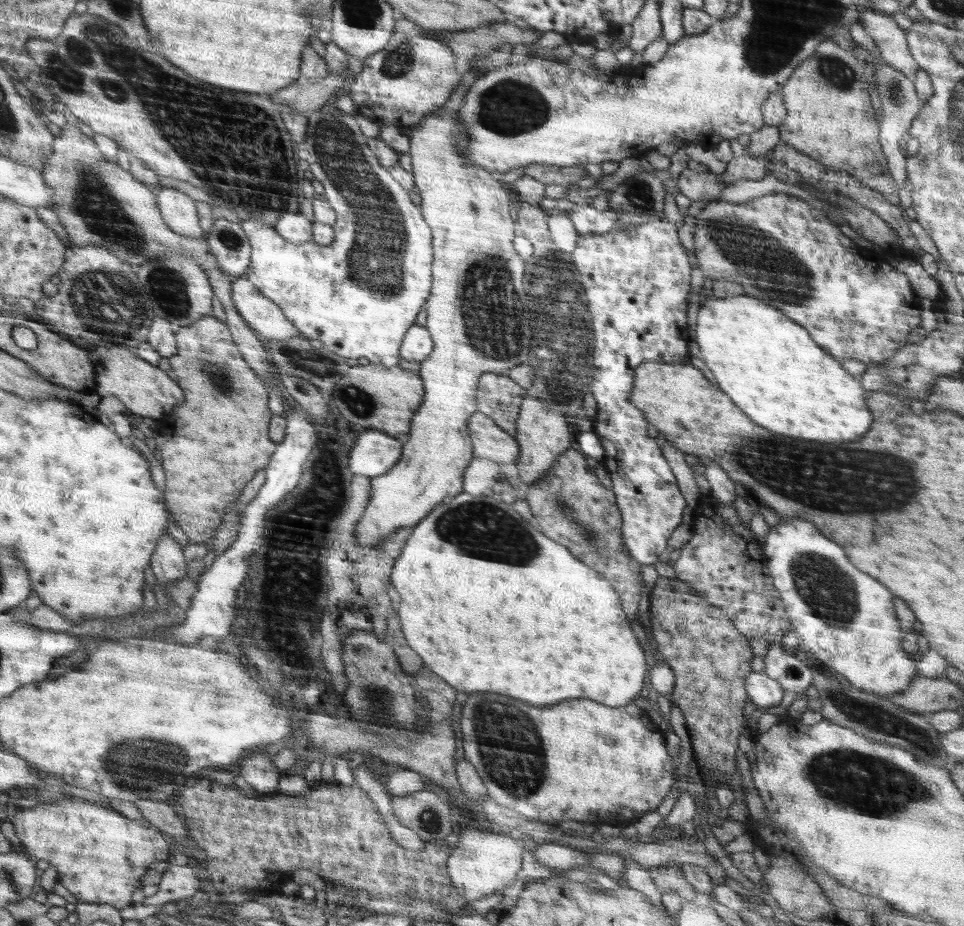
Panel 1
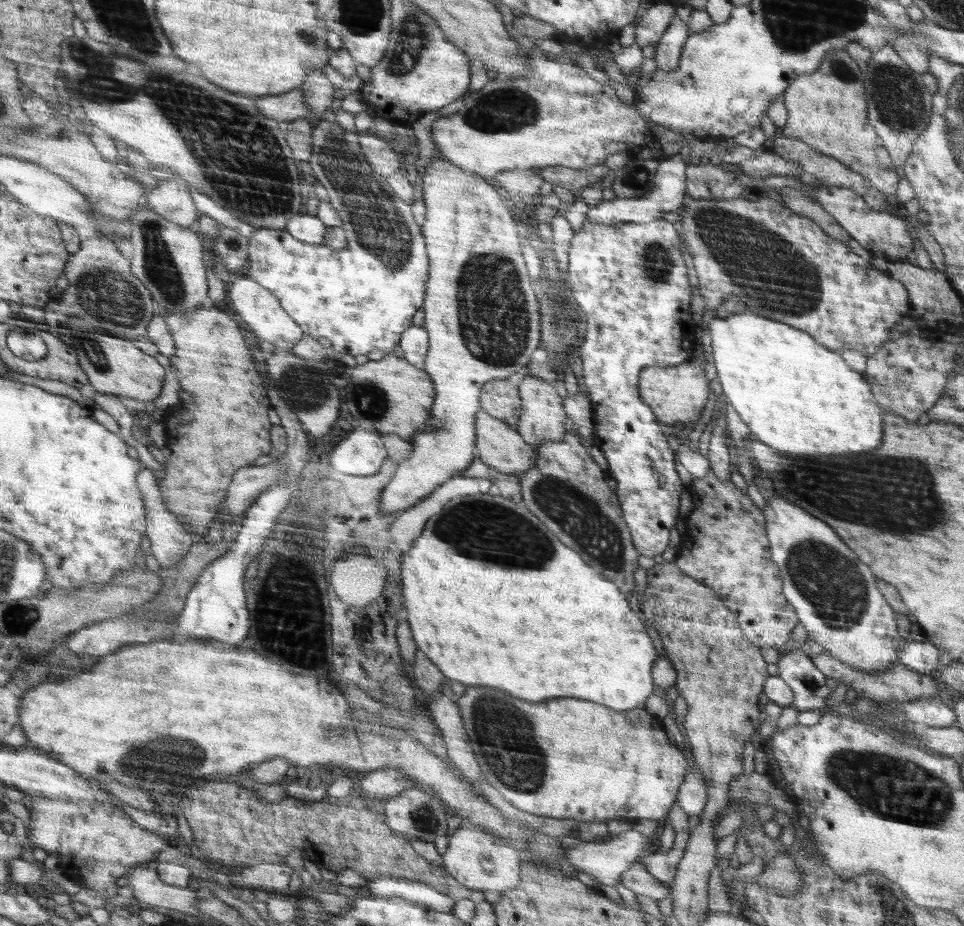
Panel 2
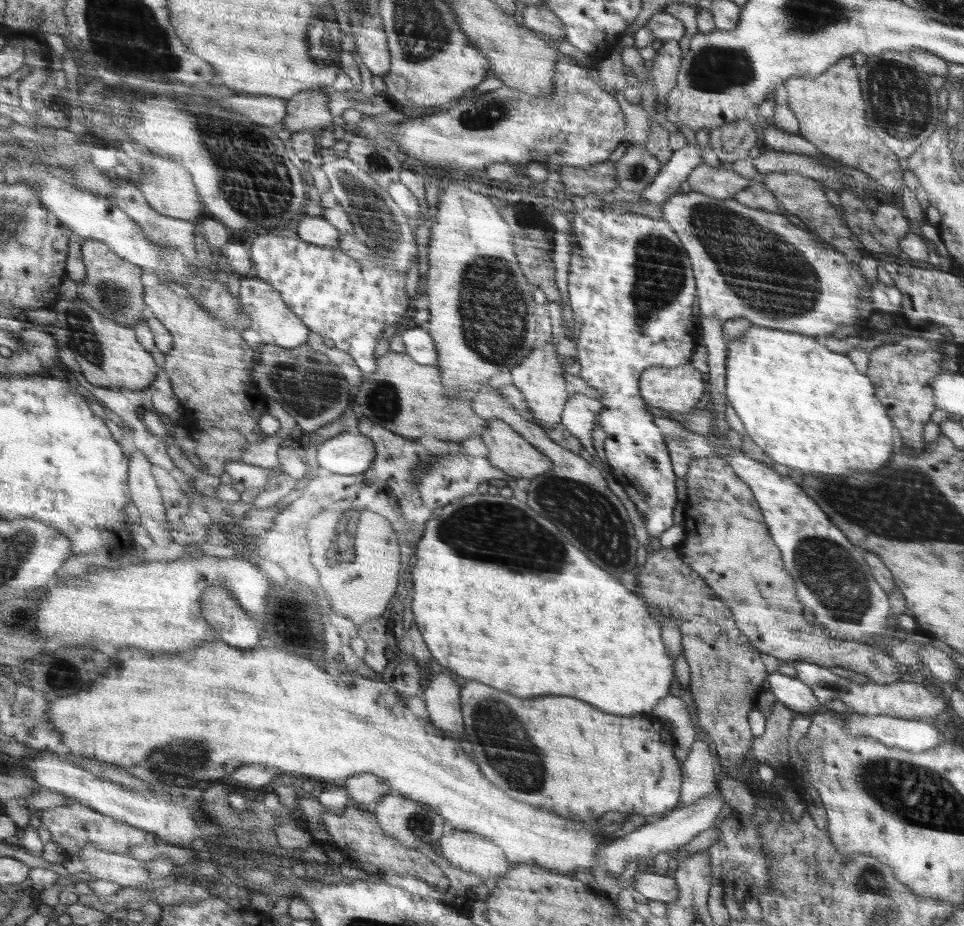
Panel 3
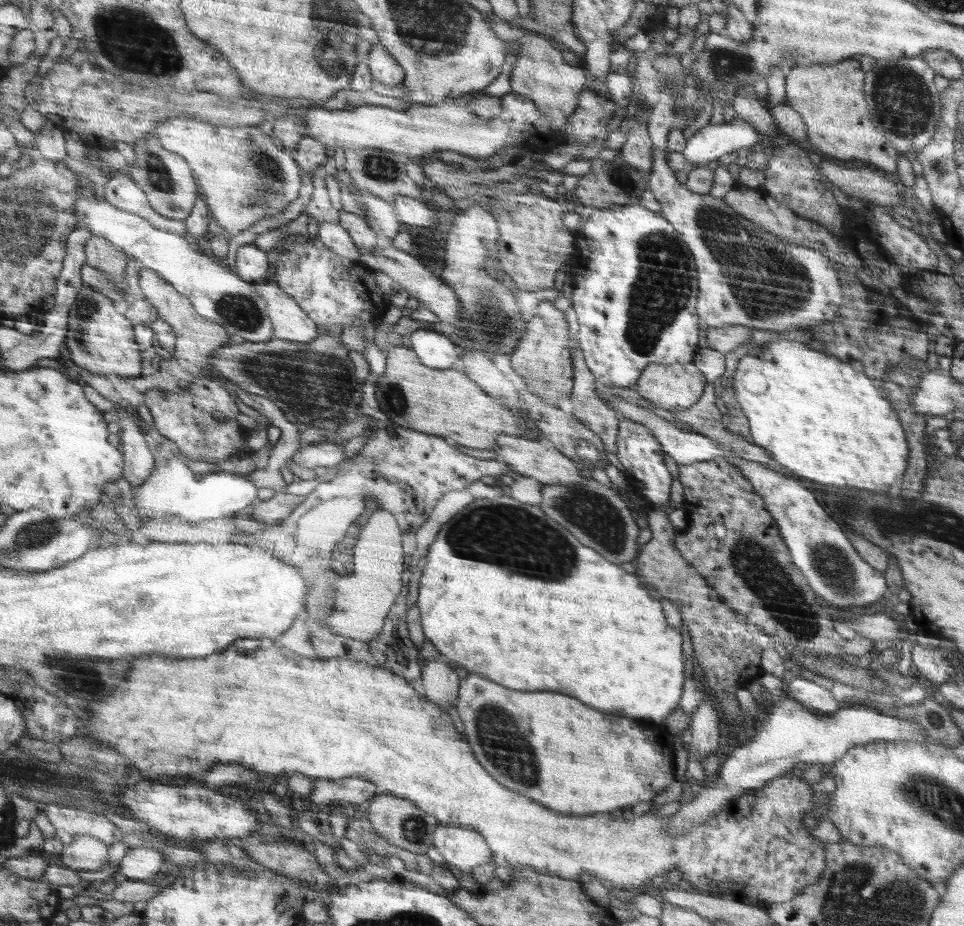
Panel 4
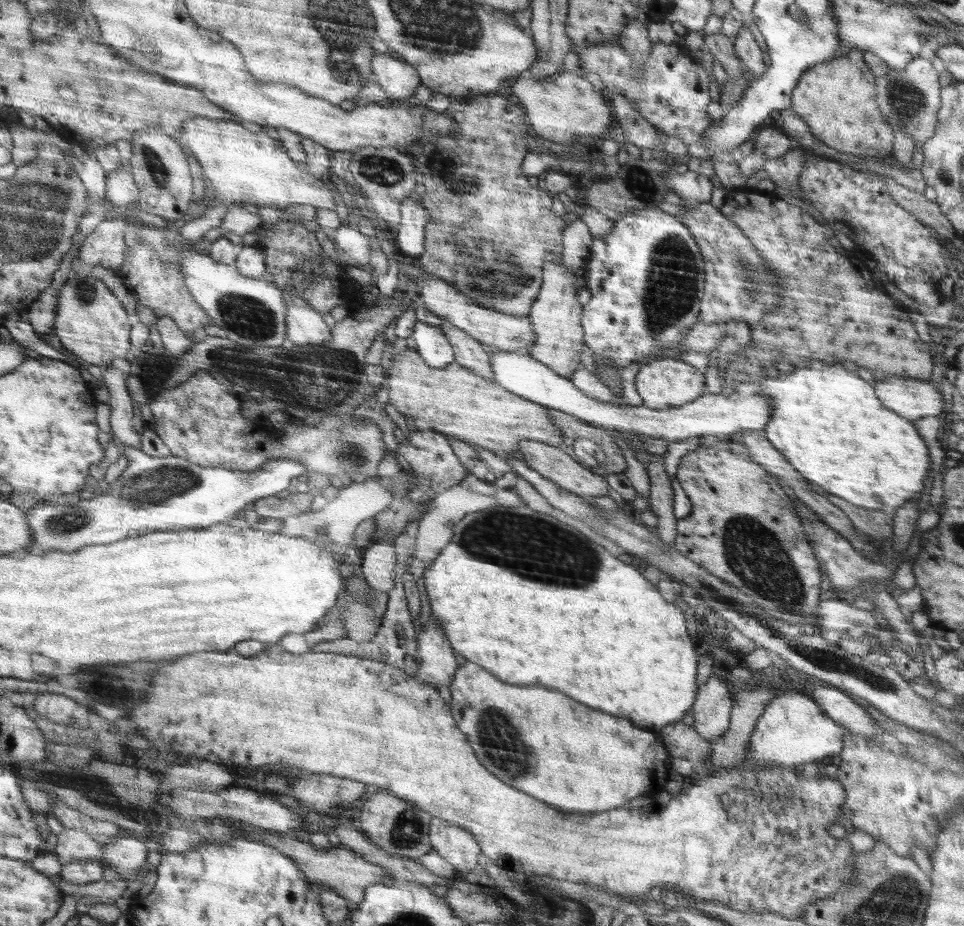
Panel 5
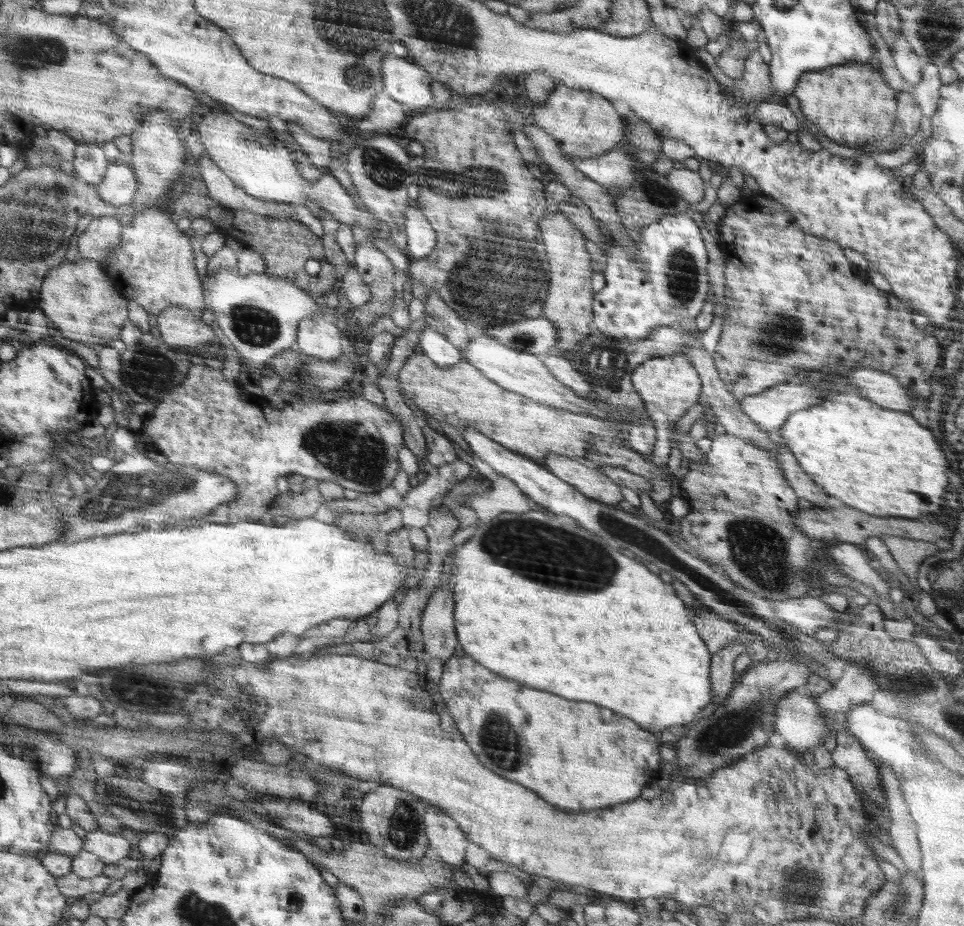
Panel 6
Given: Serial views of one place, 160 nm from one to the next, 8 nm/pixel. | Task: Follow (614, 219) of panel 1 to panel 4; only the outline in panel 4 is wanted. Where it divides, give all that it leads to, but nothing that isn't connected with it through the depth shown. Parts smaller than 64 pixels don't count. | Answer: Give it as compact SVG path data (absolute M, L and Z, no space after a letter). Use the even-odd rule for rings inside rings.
M736 115L732 122L706 125L691 136L681 152L690 164L706 166L711 160L738 152L759 142L760 134L751 122Z

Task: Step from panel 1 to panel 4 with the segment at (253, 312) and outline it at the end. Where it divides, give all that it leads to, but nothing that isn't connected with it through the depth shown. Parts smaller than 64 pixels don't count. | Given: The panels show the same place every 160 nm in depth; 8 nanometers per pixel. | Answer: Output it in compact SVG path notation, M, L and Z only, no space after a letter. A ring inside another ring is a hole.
M252 282L252 290L266 300L273 339L306 343L319 336L316 324L274 282Z

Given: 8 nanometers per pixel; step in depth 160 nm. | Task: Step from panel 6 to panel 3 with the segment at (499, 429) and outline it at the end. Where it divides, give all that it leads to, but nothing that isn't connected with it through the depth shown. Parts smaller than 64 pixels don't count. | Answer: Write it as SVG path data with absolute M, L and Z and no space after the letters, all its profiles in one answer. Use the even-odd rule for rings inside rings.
M394 352L378 358L378 369L367 377L362 376L362 382L358 385L358 392L356 392L356 402L360 402L365 410L363 417L372 423L410 439L430 434L463 446L466 445L466 440L471 434L482 434L486 432L487 426L491 425L491 422L476 415L470 404L472 401L472 398L467 398L463 392L457 392L456 397L447 394L442 382L442 371L437 365L418 364L412 360L412 357Z

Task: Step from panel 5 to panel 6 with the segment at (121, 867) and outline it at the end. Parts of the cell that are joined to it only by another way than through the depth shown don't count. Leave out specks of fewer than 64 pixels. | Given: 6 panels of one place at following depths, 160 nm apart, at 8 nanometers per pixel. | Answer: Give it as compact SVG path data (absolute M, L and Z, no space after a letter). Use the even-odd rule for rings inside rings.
M104 830L88 832L85 850L97 854L107 864L118 864L132 854L132 842L124 834L110 834Z

